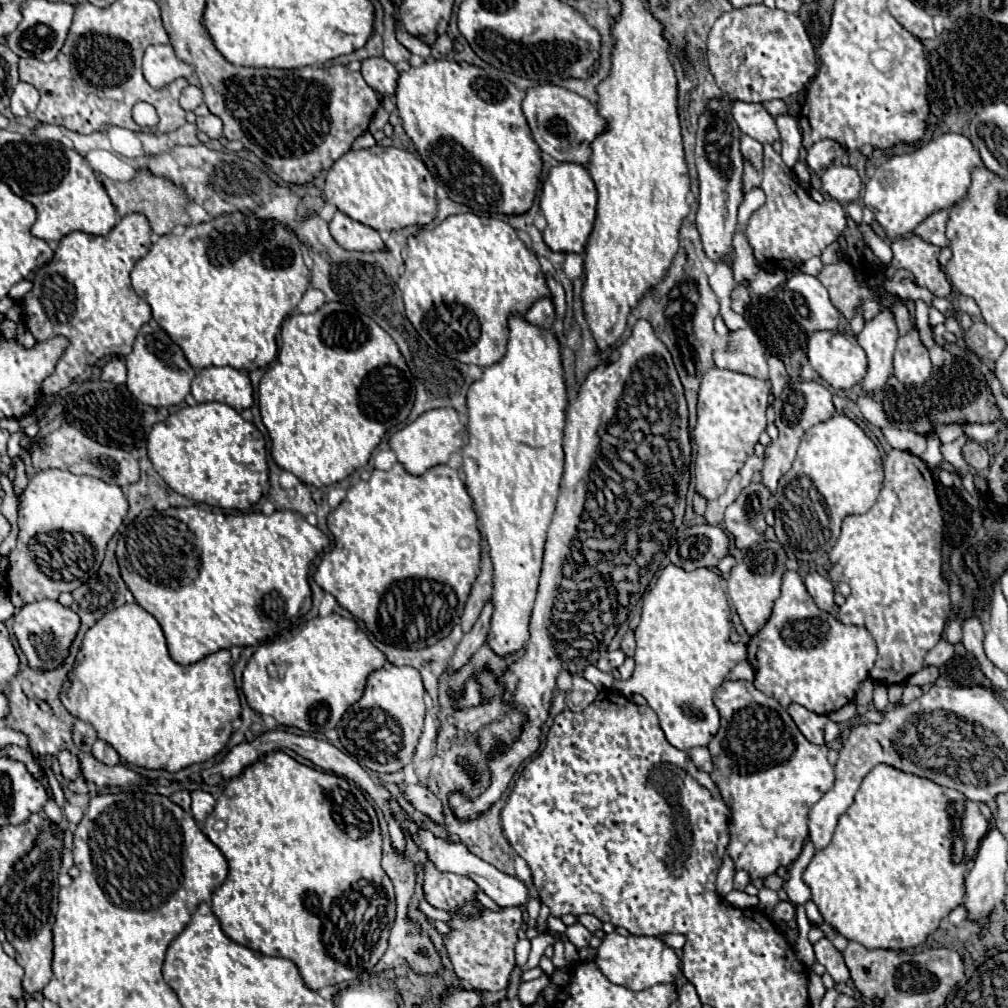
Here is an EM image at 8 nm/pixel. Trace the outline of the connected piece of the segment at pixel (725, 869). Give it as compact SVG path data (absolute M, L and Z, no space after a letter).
M725 856L723 866L719 868L719 874L717 874L717 892L721 896L727 896L733 890L733 876L735 876L735 864L729 856Z

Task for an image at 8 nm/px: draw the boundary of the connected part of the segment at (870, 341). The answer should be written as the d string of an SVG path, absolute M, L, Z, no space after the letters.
M887 308L867 320L863 330L857 334L857 342L869 358L867 376L861 384L865 392L881 390L887 384L887 378L893 374L893 352L897 338L899 332L895 316Z

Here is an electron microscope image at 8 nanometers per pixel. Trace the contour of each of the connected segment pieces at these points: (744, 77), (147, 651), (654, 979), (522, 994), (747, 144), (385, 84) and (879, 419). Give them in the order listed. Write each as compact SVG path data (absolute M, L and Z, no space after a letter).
M763 4L743 6L723 14L709 32L707 56L721 92L741 102L787 100L801 92L817 72L815 48L799 16Z
M139 604L113 608L87 630L59 698L71 716L89 722L97 736L111 744L123 760L141 768L161 768L167 772L179 772L191 764L211 760L227 746L233 732L233 720L241 716L241 702L231 672L229 650L213 652L201 662L189 666L173 662L159 622Z
M617 932L607 934L597 948L595 958L599 970L615 984L627 986L631 990L645 990L653 984L661 982L675 982L679 972L679 956L675 950L665 946L659 938L653 936L621 936Z
M543 974L541 978L535 978L535 980L531 980L531 982L523 982L520 985L518 998L522 1002L522 1004L534 1004L535 998L547 988L551 984L551 978L547 976L547 974Z
M745 138L743 142L741 142L741 152L743 152L743 156L757 168L757 170L761 170L761 156L763 156L763 146L757 142L757 140L753 140L753 138Z
M367 58L361 62L361 74L365 82L379 94L395 94L399 72L385 58Z
M865 394L865 396L859 396L859 398L857 398L857 406L861 408L861 412L865 414L865 418L867 418L873 426L877 426L877 428L889 426L889 420L887 420L881 404L877 404L871 396L867 396L867 394Z

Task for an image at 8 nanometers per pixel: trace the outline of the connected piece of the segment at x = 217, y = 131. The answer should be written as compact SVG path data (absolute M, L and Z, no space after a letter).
M215 114L199 116L197 118L197 128L203 130L209 138L221 138L221 132L223 132L223 124Z

